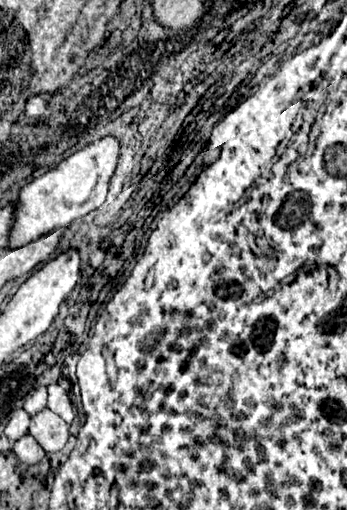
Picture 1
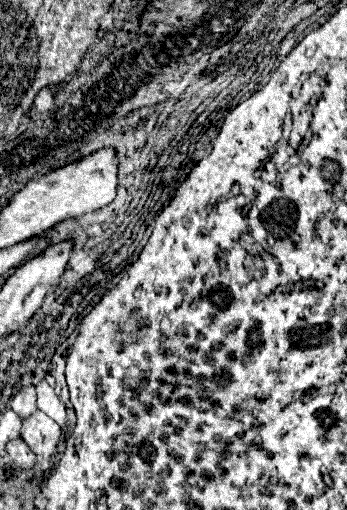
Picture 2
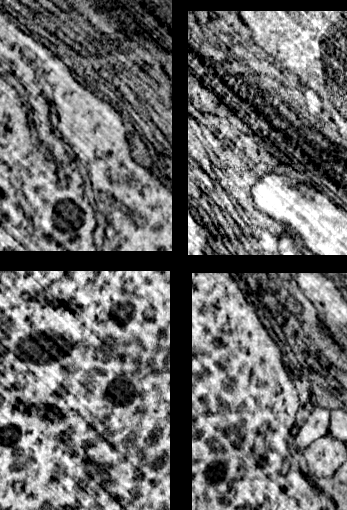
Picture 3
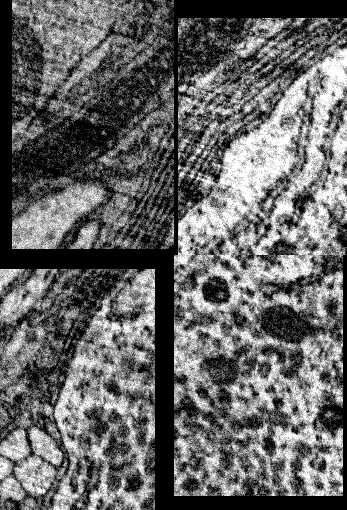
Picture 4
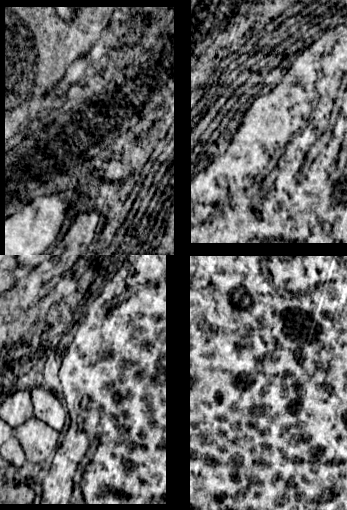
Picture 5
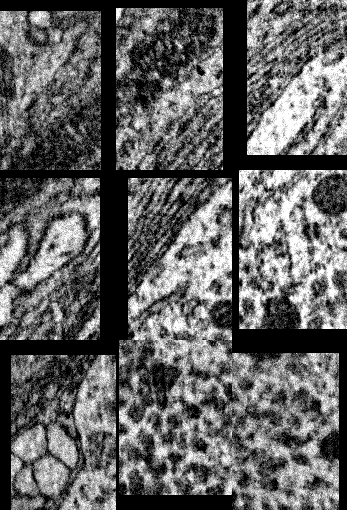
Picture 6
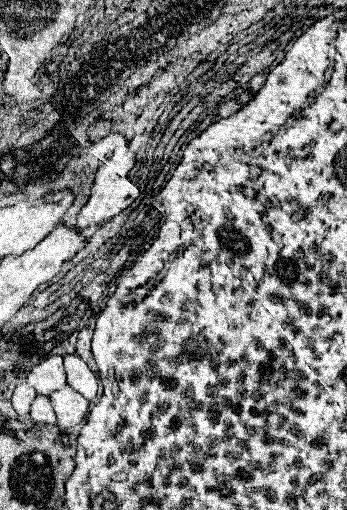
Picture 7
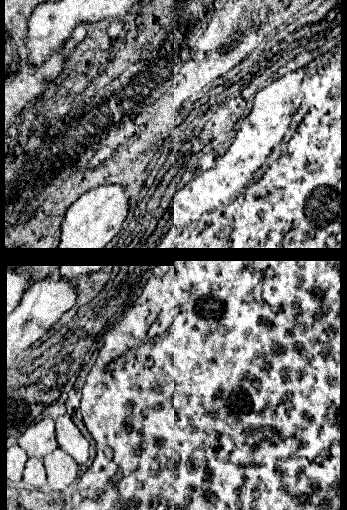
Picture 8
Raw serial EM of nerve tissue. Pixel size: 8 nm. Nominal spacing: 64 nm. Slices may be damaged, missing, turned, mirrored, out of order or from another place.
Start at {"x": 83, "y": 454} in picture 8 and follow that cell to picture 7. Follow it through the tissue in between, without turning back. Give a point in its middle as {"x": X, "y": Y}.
{"x": 79, "y": 375}

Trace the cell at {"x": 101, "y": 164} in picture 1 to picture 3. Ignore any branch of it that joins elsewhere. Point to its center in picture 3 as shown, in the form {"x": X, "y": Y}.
{"x": 331, "y": 233}

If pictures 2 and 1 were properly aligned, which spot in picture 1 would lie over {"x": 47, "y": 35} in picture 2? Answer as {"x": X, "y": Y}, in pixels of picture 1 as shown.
{"x": 40, "y": 39}

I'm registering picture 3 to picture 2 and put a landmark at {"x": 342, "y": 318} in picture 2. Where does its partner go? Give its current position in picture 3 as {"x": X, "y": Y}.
{"x": 0, "y": 328}

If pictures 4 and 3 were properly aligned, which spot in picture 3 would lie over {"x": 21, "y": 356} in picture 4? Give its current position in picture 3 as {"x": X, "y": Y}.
{"x": 325, "y": 339}

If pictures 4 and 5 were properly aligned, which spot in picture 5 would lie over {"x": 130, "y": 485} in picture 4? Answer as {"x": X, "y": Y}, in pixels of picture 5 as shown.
{"x": 134, "y": 445}

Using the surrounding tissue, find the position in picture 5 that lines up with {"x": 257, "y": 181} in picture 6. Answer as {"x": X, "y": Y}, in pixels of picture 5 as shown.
{"x": 264, "y": 172}

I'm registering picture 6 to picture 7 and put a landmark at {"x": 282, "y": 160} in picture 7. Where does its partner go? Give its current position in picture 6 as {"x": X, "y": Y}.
{"x": 267, "y": 203}

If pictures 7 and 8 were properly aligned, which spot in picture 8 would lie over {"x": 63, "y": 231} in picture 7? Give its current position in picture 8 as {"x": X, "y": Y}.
{"x": 42, "y": 290}

